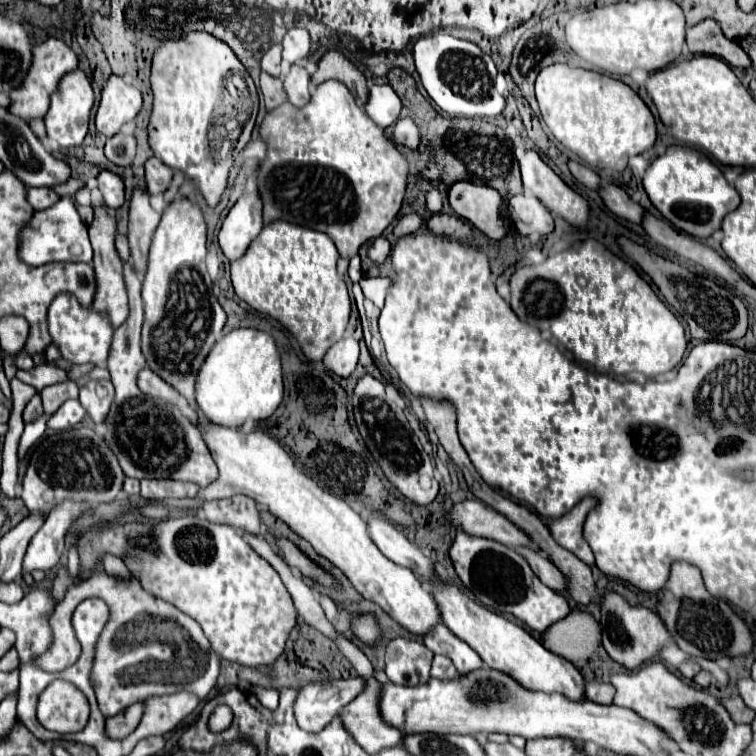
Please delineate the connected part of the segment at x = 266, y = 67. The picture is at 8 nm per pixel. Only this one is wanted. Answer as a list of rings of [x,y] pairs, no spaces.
[[[274,44],[262,56],[262,70],[268,72],[270,76],[280,76],[280,54],[282,54],[282,46],[280,44]]]

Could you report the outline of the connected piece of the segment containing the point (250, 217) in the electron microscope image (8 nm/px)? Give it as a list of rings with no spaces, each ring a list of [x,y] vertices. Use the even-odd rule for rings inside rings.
[[[258,190],[242,194],[228,212],[218,234],[224,256],[230,260],[240,258],[242,252],[246,252],[246,248],[250,246],[250,242],[258,236],[262,226],[262,200],[258,196]]]

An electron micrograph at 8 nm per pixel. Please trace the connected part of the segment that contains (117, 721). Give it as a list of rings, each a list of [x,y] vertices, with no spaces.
[[[136,702],[130,708],[126,708],[124,712],[108,718],[106,720],[106,732],[108,732],[108,736],[112,736],[112,738],[124,738],[124,736],[128,736],[140,724],[142,714],[144,714],[144,704]]]

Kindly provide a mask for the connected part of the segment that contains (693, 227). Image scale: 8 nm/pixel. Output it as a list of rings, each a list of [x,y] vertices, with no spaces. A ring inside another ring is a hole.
[[[670,146],[650,164],[642,184],[658,212],[694,238],[708,238],[720,228],[722,218],[740,204],[738,192],[726,182],[720,168],[704,152],[688,146]]]

